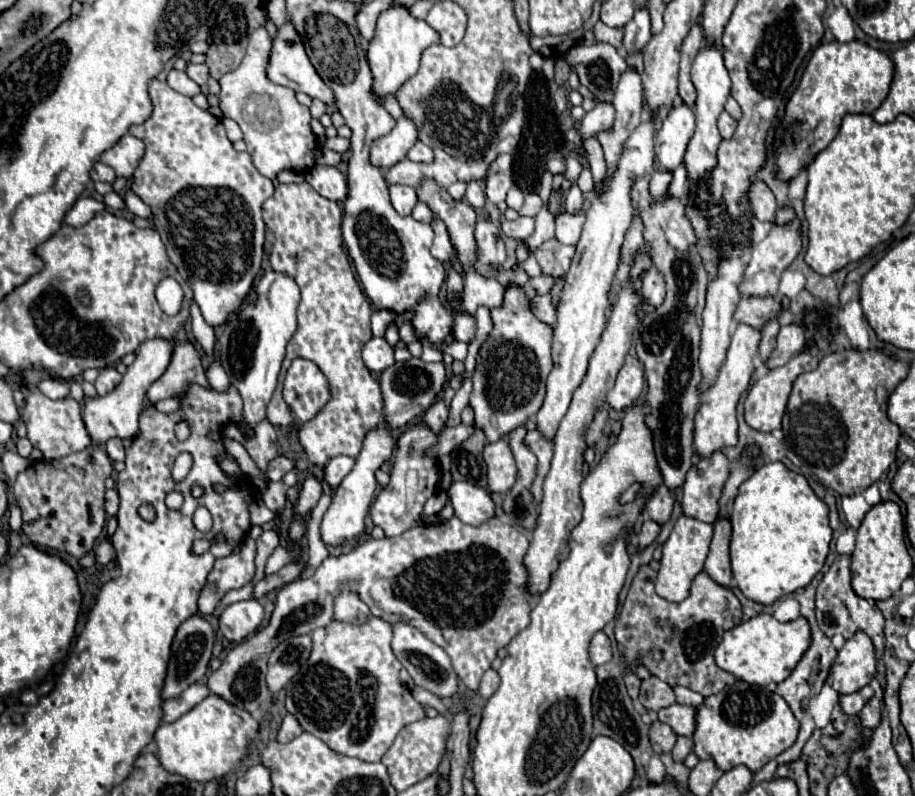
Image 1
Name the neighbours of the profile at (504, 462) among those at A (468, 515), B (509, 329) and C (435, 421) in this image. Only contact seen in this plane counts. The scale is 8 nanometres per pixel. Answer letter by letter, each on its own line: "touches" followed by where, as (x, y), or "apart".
A: touches (489, 492)
B: touches (496, 440)
C: apart

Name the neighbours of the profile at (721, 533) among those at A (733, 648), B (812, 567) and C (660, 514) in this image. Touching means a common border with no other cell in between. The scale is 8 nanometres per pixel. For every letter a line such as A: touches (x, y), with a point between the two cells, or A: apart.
A: apart
B: touches (729, 548)
C: apart

